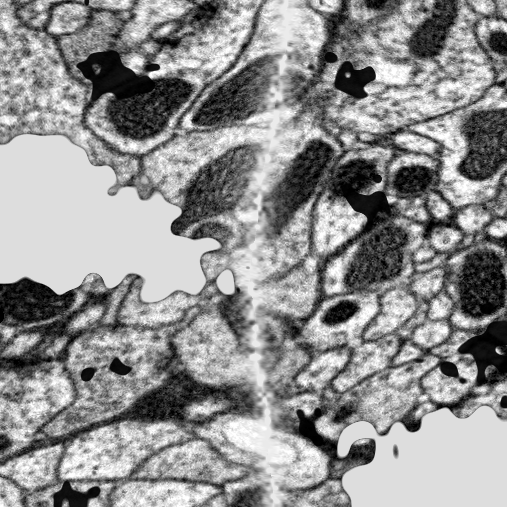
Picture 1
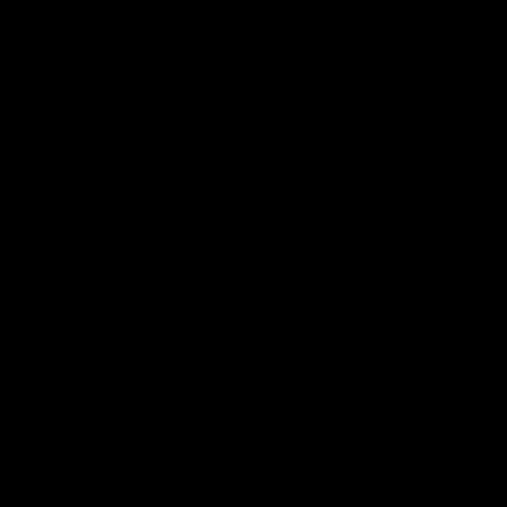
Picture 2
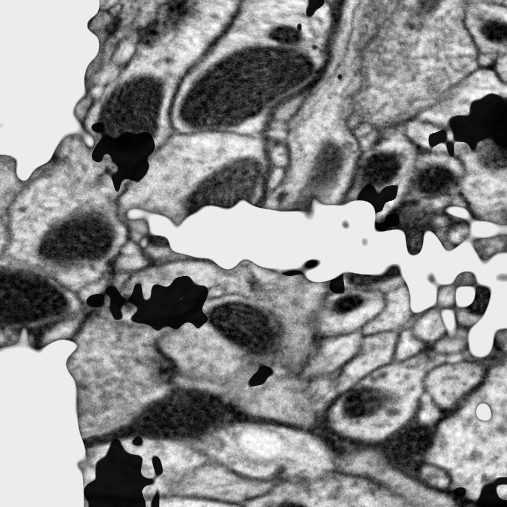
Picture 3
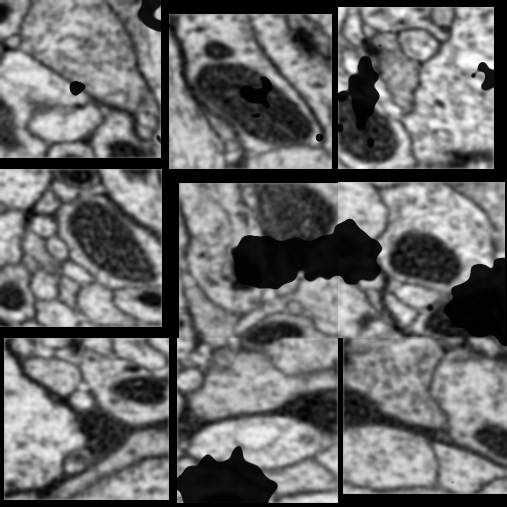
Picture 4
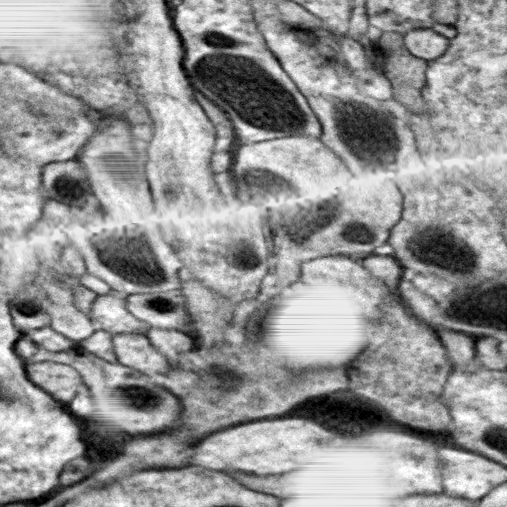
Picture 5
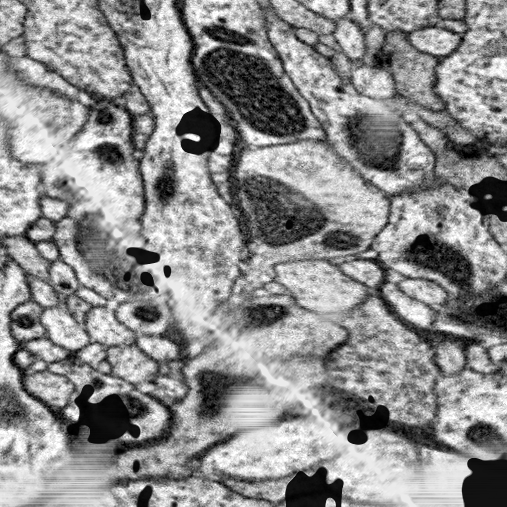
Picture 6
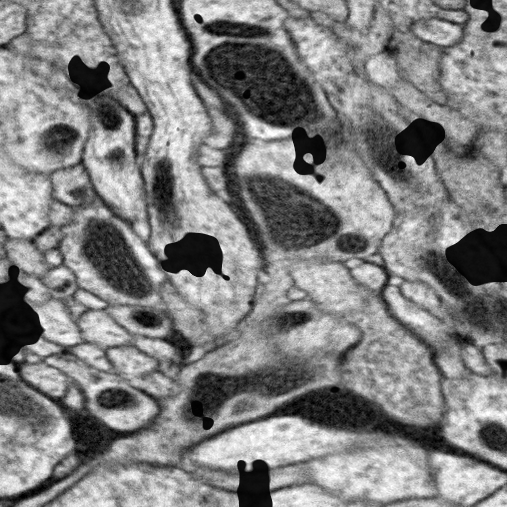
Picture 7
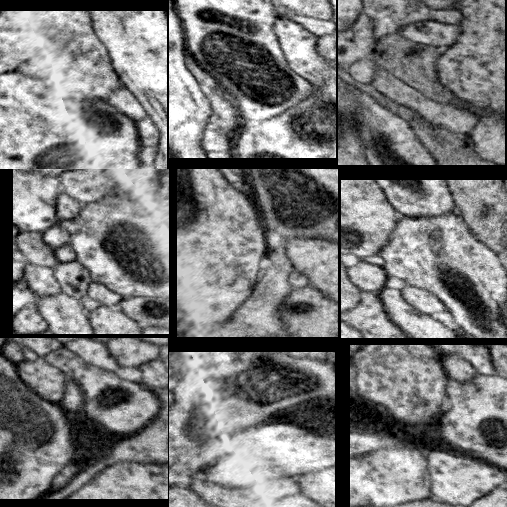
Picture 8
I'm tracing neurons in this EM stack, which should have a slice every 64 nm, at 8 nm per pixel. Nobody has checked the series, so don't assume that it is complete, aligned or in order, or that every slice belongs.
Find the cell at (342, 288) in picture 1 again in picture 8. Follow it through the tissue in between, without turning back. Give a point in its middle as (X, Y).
(124, 253)

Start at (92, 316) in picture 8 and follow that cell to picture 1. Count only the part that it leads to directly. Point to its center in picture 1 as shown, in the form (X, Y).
(397, 306)

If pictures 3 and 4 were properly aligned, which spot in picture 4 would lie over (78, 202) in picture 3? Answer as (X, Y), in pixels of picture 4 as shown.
(426, 216)

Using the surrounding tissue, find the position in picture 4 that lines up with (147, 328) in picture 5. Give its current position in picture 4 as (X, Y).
(132, 321)

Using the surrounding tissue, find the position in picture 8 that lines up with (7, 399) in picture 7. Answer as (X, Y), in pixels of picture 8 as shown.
(6, 403)

